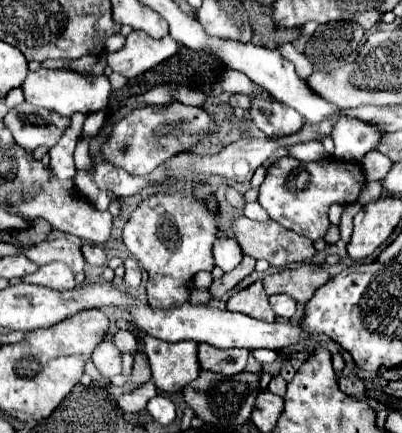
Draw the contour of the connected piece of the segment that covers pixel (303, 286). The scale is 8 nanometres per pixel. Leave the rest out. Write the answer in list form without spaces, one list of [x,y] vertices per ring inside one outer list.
[[[301,265],[297,269],[279,271],[273,275],[263,277],[263,287],[267,295],[285,293],[293,297],[299,305],[305,305],[309,297],[329,281],[329,273],[321,265]]]

